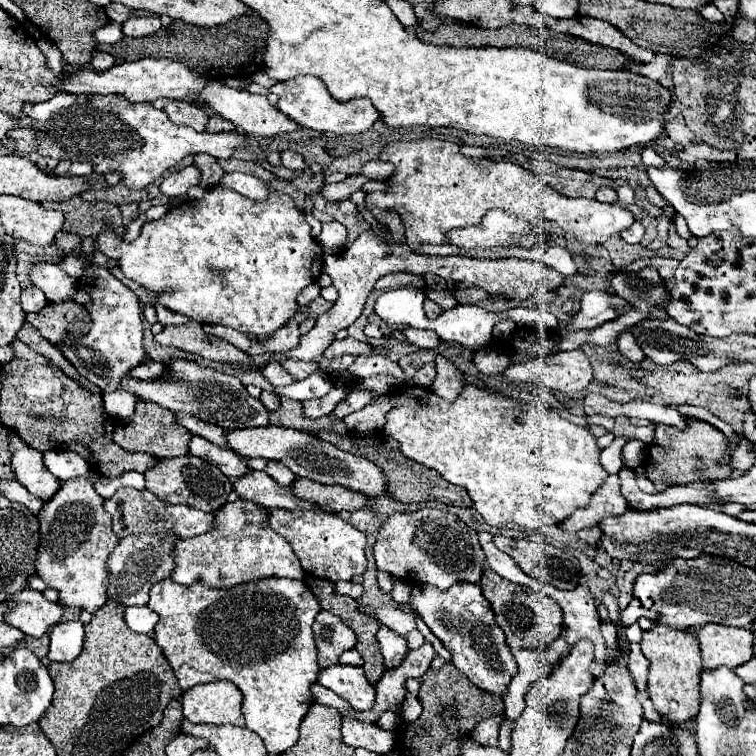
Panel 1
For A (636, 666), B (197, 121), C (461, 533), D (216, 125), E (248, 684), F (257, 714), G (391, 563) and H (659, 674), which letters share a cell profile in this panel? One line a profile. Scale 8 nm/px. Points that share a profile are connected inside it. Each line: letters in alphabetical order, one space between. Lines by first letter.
A
B
C G
D
E F
H

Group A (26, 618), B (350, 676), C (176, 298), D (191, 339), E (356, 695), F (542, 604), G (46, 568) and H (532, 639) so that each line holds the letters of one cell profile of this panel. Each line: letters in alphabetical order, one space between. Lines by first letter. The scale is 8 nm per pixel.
A
B E
C
D
F H
G

